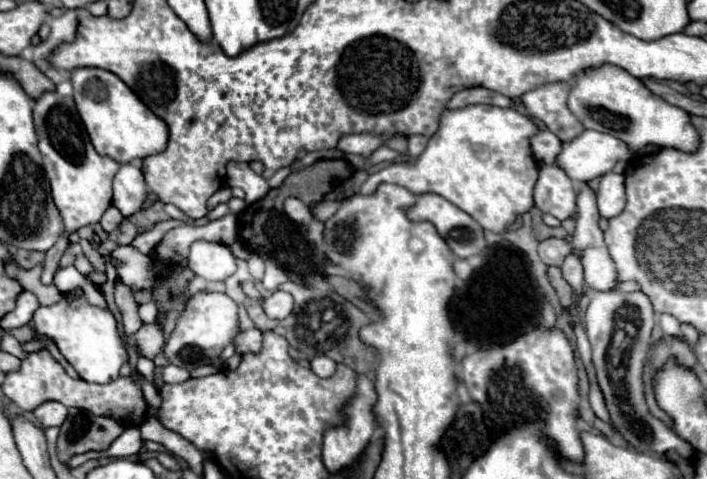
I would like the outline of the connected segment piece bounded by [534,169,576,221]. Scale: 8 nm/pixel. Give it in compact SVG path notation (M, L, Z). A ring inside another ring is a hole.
M558 169L558 191L534 191L534 203L542 213L564 221L576 213L576 191L568 175Z

